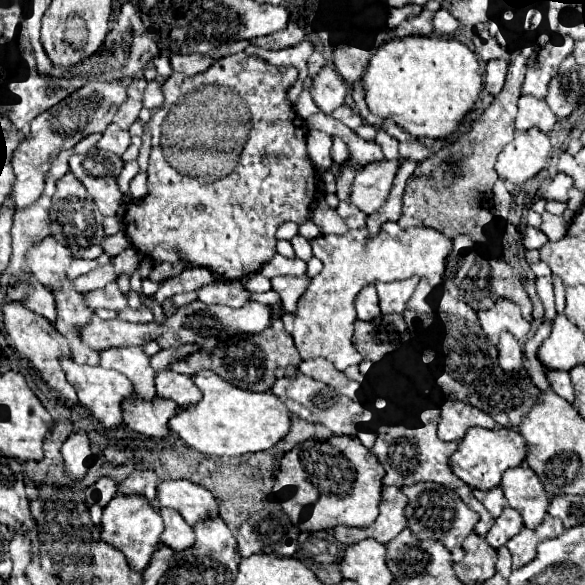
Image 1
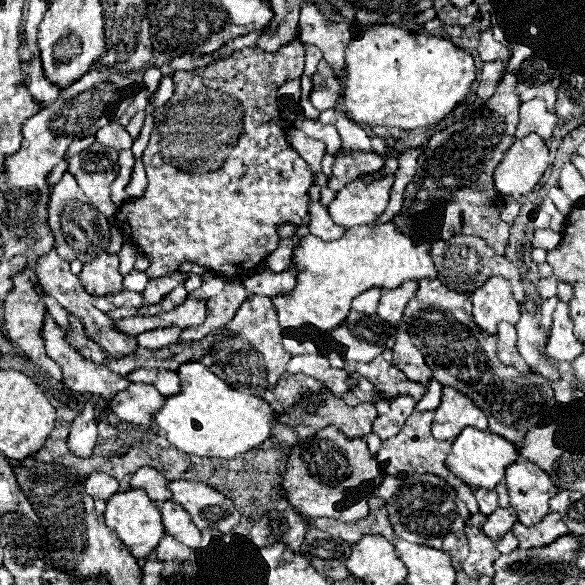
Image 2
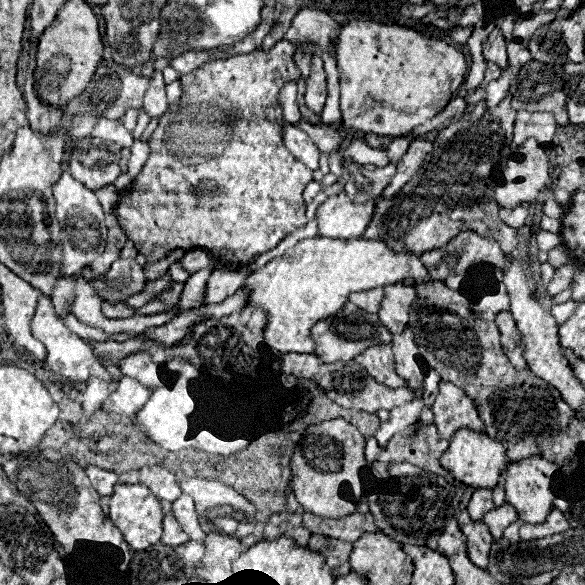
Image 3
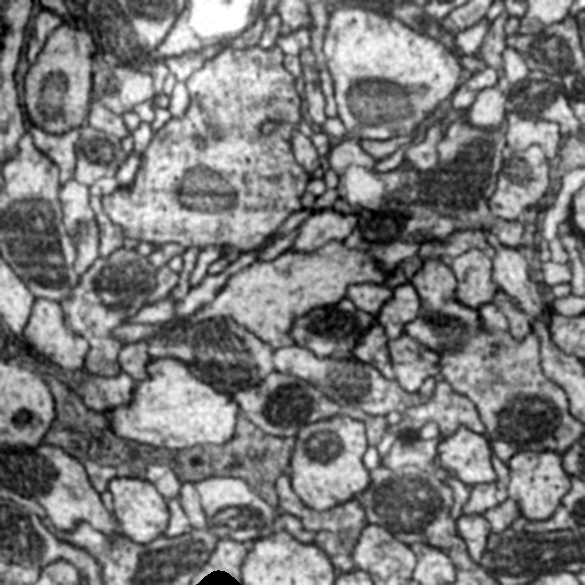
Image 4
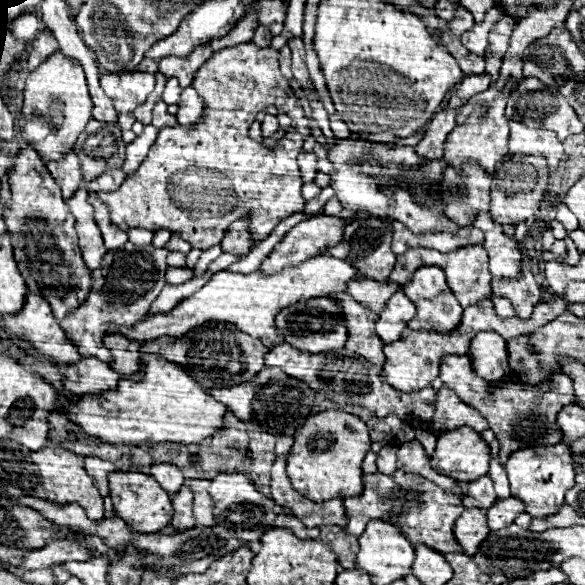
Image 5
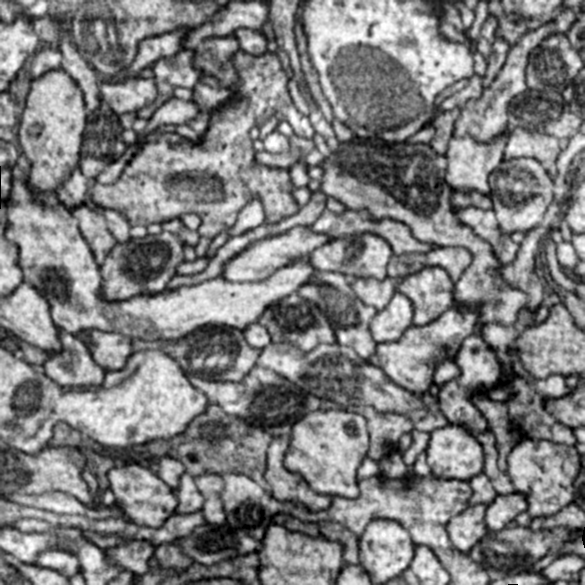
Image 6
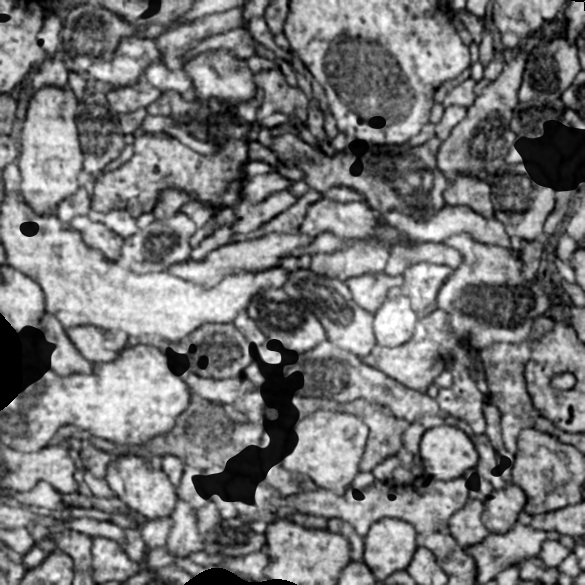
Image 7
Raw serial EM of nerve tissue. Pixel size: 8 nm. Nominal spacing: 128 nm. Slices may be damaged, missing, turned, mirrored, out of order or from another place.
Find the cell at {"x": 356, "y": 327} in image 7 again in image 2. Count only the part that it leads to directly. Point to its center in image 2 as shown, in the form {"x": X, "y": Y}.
{"x": 390, "y": 381}

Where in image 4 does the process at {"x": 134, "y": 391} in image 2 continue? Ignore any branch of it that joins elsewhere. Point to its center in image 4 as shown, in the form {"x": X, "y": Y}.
{"x": 102, "y": 396}

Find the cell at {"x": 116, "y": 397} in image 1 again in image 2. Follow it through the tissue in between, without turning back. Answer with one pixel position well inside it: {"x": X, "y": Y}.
{"x": 86, "y": 378}

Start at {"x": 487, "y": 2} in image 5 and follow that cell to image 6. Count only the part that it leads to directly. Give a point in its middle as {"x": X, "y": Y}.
{"x": 482, "y": 12}

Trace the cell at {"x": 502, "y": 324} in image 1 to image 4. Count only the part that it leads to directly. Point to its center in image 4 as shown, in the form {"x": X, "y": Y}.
{"x": 474, "y": 270}

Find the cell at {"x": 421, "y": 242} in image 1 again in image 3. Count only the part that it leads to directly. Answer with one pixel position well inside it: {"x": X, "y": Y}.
{"x": 311, "y": 283}

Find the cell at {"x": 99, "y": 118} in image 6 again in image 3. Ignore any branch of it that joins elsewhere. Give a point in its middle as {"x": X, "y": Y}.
{"x": 96, "y": 164}

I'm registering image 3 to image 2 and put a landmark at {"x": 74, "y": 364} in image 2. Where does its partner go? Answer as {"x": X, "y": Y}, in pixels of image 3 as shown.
{"x": 74, "y": 364}

